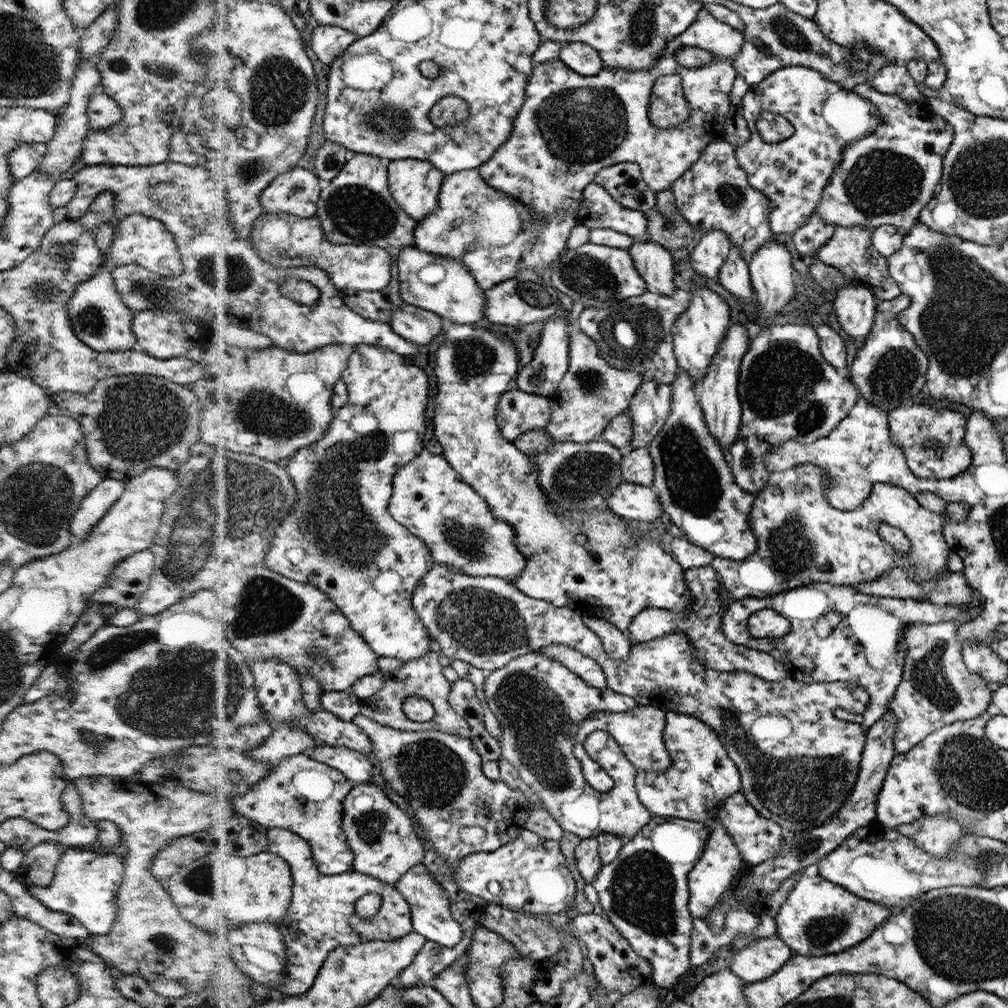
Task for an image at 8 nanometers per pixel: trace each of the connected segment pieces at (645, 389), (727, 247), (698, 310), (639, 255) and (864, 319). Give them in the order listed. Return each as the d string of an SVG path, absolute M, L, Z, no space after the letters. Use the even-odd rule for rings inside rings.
M656 380L643 381L626 412L634 428L632 449L649 447L667 422L673 402L671 385Z
M712 229L705 232L696 239L696 242L689 248L690 262L696 274L706 277L707 282L719 282L719 270L727 262L728 254L731 252L731 238L728 233L720 229Z
M692 283L690 293L691 304L687 311L675 320L671 334L674 338L674 351L678 366L691 374L695 380L694 384L700 384L727 335L727 329L731 324L731 313L728 300L706 286Z
M644 238L636 239L627 251L634 258L635 267L646 281L648 291L664 293L665 296L674 293L674 260L670 250Z
M855 283L840 288L833 304L838 320L836 324L856 341L856 347L860 349L874 326L880 302L867 285Z

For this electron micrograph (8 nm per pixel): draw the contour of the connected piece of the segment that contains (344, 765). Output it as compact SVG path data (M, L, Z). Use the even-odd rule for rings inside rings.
M318 745L313 750L307 750L307 754L318 762L340 770L356 784L371 782L374 774L374 762L364 753L348 746Z

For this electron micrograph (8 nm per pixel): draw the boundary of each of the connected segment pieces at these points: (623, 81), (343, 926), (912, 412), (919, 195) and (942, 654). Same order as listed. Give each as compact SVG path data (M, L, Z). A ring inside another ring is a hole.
M703 7L702 10L700 10L699 16L696 16L695 23L693 23L691 27L689 27L682 35L676 36L676 39L671 40L671 42L667 44L667 48L664 48L663 56L660 56L658 62L656 62L650 70L624 71L615 69L612 76L608 74L608 82L610 82L610 86L608 86L607 90L595 90L590 88L576 89L576 74L574 74L574 71L570 69L570 67L566 66L566 64L564 64L564 62L560 59L535 64L532 70L532 75L528 80L525 104L523 105L523 108L520 108L519 114L516 116L511 136L508 136L508 140L500 146L499 150L496 151L495 154L492 154L490 159L486 160L484 164L480 164L480 167L477 169L478 174L482 176L482 178L486 179L486 183L494 187L497 192L502 191L503 193L510 194L512 197L520 199L520 202L526 205L526 208L528 208L532 215L534 215L534 213L540 213L540 215L542 215L542 219L544 219L544 217L548 217L548 215L560 213L560 211L577 212L580 208L580 203L583 202L583 192L586 190L587 184L594 182L595 176L599 174L604 167L618 163L635 162L636 164L639 164L644 182L646 182L646 184L653 191L658 193L660 190L668 190L672 186L672 183L674 183L676 179L679 179L684 172L690 169L690 167L692 167L692 165L694 165L694 163L700 158L700 153L704 151L704 147L708 146L711 142L724 138L725 131L727 130L727 116L730 114L730 105L732 104L731 91L738 75L738 72L732 65L732 61L728 59L734 58L734 56L740 52L740 48L742 48L743 44L744 35L742 31L737 30L728 24L724 24L724 22L714 18L714 16ZM682 46L692 46L692 48L700 48L702 50L706 50L706 52L712 52L716 59L723 60L712 61L712 63L708 63L700 68L684 67L678 64L678 62L676 62L676 57L674 57L676 50L680 50ZM676 74L678 74L681 78L681 82L683 84L683 96L686 98L687 104L690 106L690 115L688 115L688 119L686 119L686 121L683 123L678 123L676 128L672 127L672 129L658 130L656 125L652 125L652 120L647 118L647 111L651 104L652 82L656 79L662 78L663 76Z
M274 827L269 829L268 836L269 852L282 856L290 862L295 880L290 911L276 925L283 932L289 946L290 963L282 985L283 995L298 996L314 988L320 970L336 948L372 943L372 940L386 940L392 943L415 932L415 914L412 905L400 892L397 883L388 884L380 878L356 870L336 875L323 874L310 842L300 836L300 833L287 828ZM370 893L384 896L384 906L373 920L365 920L358 914L356 906L362 896Z
M909 403L888 414L890 439L904 450L907 465L914 475L932 480L945 480L965 474L972 467L971 448L965 444L967 422L962 412L936 404Z
M869 82L850 90L876 105L882 123L872 134L844 147L840 167L824 187L815 213L835 227L864 226L873 230L894 225L910 232L943 180L943 159L951 148L955 129L932 109L928 99L903 100L879 92Z
M960 621L934 624L912 623L904 631L905 661L903 680L894 698L888 703L898 718L894 748L904 754L922 743L939 728L962 720L975 719L991 706L992 692L980 673L973 673L964 664L962 642L958 639Z

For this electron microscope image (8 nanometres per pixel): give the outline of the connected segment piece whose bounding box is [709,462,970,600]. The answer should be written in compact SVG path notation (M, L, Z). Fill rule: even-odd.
M810 462L806 464L798 464L790 469L782 470L780 472L775 471L771 472L771 476L768 479L768 482L764 485L764 488L758 492L755 499L754 507L751 511L750 518L750 527L752 527L752 531L754 531L754 535L756 535L756 540L758 540L758 548L756 548L756 552L752 554L750 557L747 557L744 560L734 561L726 558L718 558L715 557L714 562L709 565L715 569L715 571L719 574L719 580L722 582L722 585L730 594L733 594L734 600L740 600L744 597L756 597L764 598L770 595L778 594L778 592L787 591L796 587L810 586L810 584L816 583L824 583L824 584L832 584L832 585L852 585L856 586L856 584L865 584L866 582L871 582L872 580L877 580L880 576L885 576L888 571L892 570L892 568L900 567L905 568L907 572L910 573L910 580L913 580L915 583L919 582L929 582L929 580L935 580L937 578L937 574L941 574L941 578L948 573L947 570L947 560L948 556L952 553L951 547L947 543L947 540L944 539L943 528L946 526L946 521L960 521L960 519L966 519L966 515L968 515L968 509L970 506L966 504L966 502L950 502L945 504L945 509L943 513L935 513L932 512L931 509L928 509L921 505L918 500L916 500L914 494L908 492L908 489L891 485L888 483L876 482L874 486L872 486L872 490L868 495L868 498L860 505L860 508L853 511L843 511L840 509L832 508L832 505L829 504L827 497L824 496L824 487L828 487L830 485L830 476L820 468L820 466L816 466L816 464L810 464ZM880 523L888 523L896 528L899 528L903 533L905 533L908 538L911 540L910 554L908 556L902 556L902 554L898 554L894 548L882 536L879 534Z

